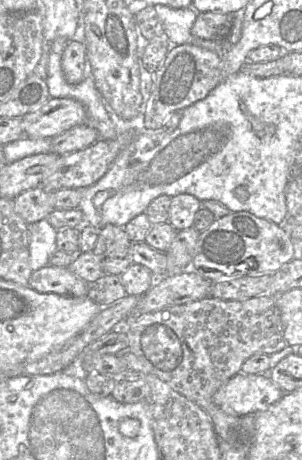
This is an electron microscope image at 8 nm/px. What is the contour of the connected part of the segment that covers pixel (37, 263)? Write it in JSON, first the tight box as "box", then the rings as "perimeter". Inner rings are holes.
{"box":[29,218,58,271],"perimeter":[[[47,218],[29,224],[30,267],[37,271],[49,264],[51,255],[58,250],[57,230]]]}

